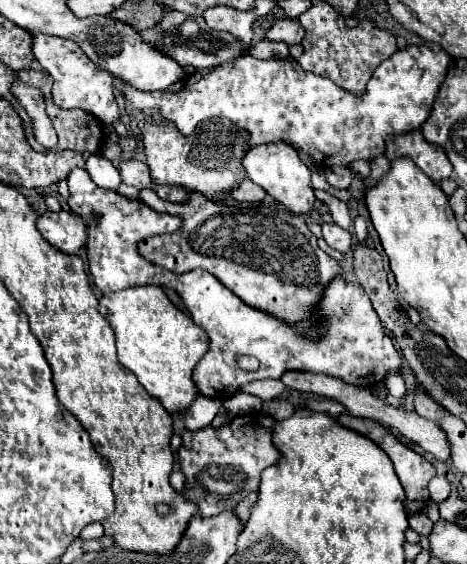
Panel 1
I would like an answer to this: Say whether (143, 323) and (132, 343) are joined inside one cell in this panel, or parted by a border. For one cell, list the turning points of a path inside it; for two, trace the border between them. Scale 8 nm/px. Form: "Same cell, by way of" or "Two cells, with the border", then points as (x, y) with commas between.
Same cell, by way of (135, 333)

